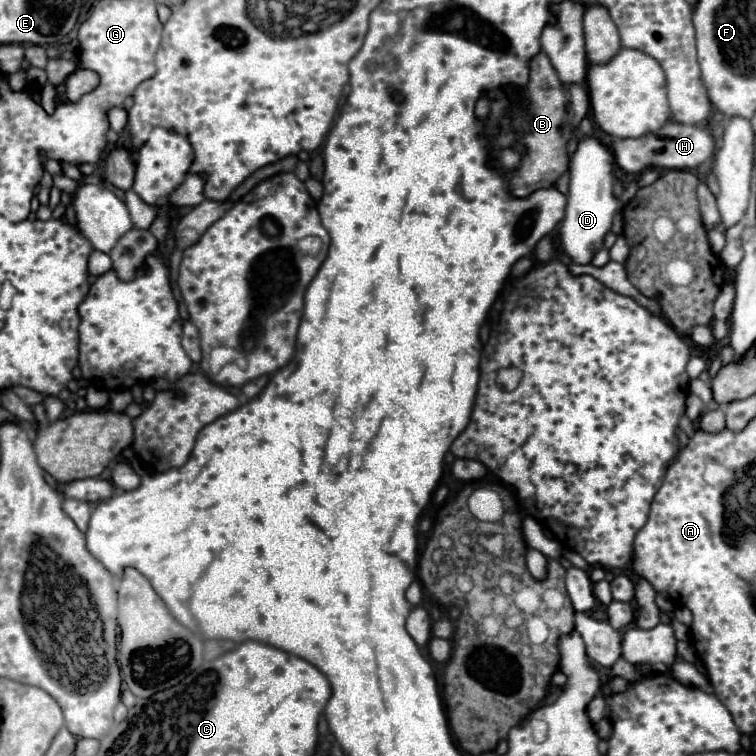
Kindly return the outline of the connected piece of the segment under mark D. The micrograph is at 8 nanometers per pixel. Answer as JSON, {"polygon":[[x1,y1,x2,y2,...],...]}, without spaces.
{"polygon":[[582,136,578,140,576,152,570,156,570,188,566,214,560,226,560,238,564,252,576,264,588,264,592,256,602,248,604,234,610,230,614,216,622,210,622,204,612,194,614,184,614,156,608,146,604,146,594,136]]}

